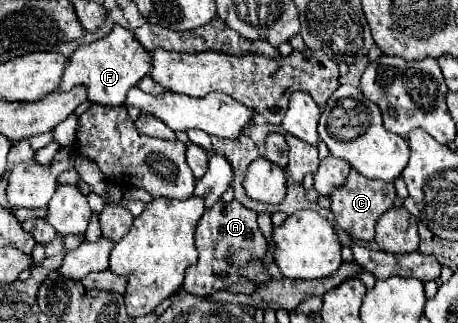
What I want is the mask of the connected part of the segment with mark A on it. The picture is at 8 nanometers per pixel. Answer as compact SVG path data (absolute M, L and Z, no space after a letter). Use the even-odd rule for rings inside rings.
M219 201L203 213L195 231L195 247L199 251L199 261L195 267L187 269L183 289L199 297L209 297L211 293L223 291L231 283L237 283L241 279L239 271L235 271L235 267L231 267L231 261L227 259L231 251L247 249L255 253L255 257L261 261L265 261L265 255L267 255L267 241L257 225L257 213L243 207L239 201L229 201L229 203Z

